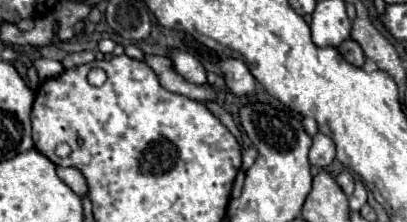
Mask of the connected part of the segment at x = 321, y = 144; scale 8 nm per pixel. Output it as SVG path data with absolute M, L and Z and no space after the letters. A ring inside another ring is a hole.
M316 133L312 137L312 147L310 147L310 165L314 167L328 167L334 161L334 143L330 137L326 137L324 133Z

